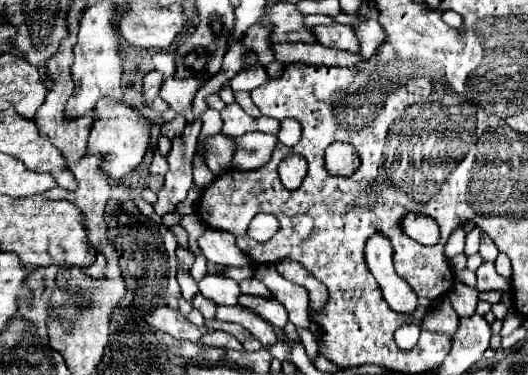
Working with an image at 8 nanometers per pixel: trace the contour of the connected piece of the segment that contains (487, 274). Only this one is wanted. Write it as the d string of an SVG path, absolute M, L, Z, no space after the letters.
M483 262L477 268L477 286L475 288L479 292L489 292L489 290L509 292L511 290L511 282L495 272L495 264L493 262Z

